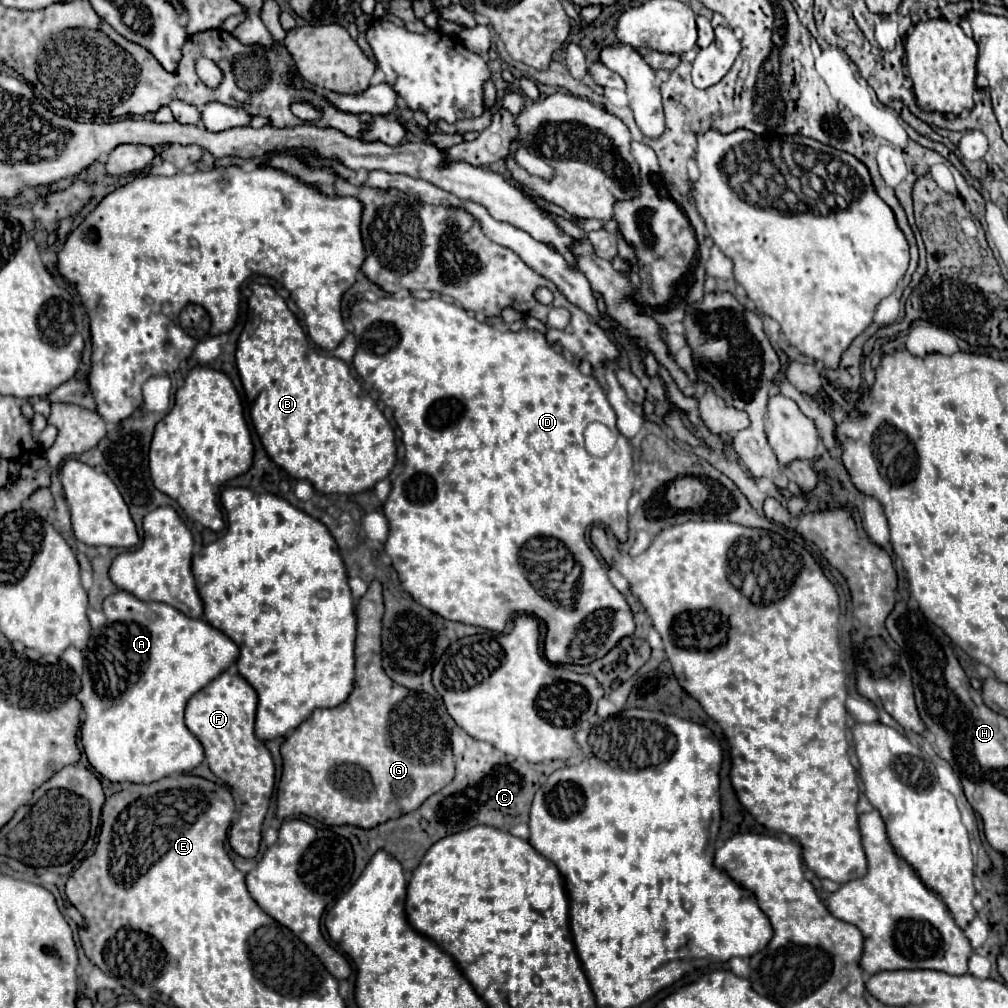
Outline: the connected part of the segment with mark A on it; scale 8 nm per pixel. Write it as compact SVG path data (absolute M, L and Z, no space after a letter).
M119 590L111 596L107 596L103 600L103 612L107 616L107 624L105 628L97 634L97 638L91 638L83 650L85 656L85 672L81 676L81 690L77 694L77 700L83 706L85 718L81 724L81 744L83 744L83 752L89 760L89 764L95 768L97 774L101 774L103 778L107 778L109 782L133 782L133 784L151 784L155 780L161 780L165 776L171 776L175 772L191 772L193 768L197 768L203 762L203 746L201 742L189 732L189 728L183 722L183 712L185 712L185 704L187 700L199 692L201 688L205 688L211 680L215 680L219 674L223 674L239 656L239 648L237 644L227 638L223 632L215 630L211 624L207 624L205 620L195 620L195 618L187 618L185 614L181 614L179 610L175 610L169 604L161 604L161 602L141 602L137 600L133 594Z

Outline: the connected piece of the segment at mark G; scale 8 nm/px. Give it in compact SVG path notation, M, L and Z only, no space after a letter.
M371 582L369 590L355 606L357 640L355 640L355 686L349 698L335 708L315 710L293 734L281 744L283 774L277 790L277 818L311 816L329 826L351 824L375 828L389 818L419 808L431 794L439 792L453 780L455 762L451 756L449 736L445 732L445 706L427 692L413 692L395 684L381 668L381 616L383 596L381 582Z

